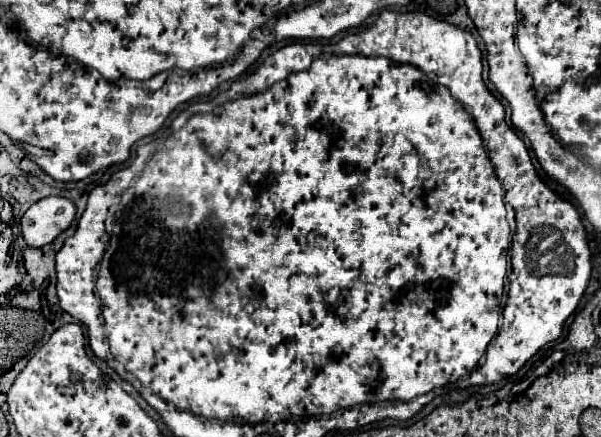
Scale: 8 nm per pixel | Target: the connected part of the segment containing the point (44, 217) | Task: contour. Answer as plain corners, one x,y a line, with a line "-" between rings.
44,197
34,203
20,219
22,237
30,247
44,247
66,231
74,219
76,207
64,197

